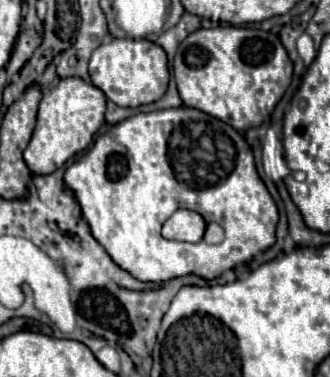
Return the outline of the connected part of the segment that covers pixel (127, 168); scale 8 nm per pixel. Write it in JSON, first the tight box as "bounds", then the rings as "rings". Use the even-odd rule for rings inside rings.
{"bounds":[65,107,279,283],"rings":[[[177,107],[137,113],[113,125],[109,133],[97,137],[83,157],[67,167],[65,189],[69,189],[83,207],[83,217],[97,243],[123,271],[139,281],[161,283],[185,275],[197,275],[211,281],[235,265],[251,261],[257,253],[275,243],[275,227],[279,219],[277,205],[257,173],[251,147],[239,131],[199,109]],[[181,207],[209,215],[211,223],[221,225],[225,239],[219,245],[209,245],[205,240],[187,243],[163,239],[159,235],[163,221]]]}

